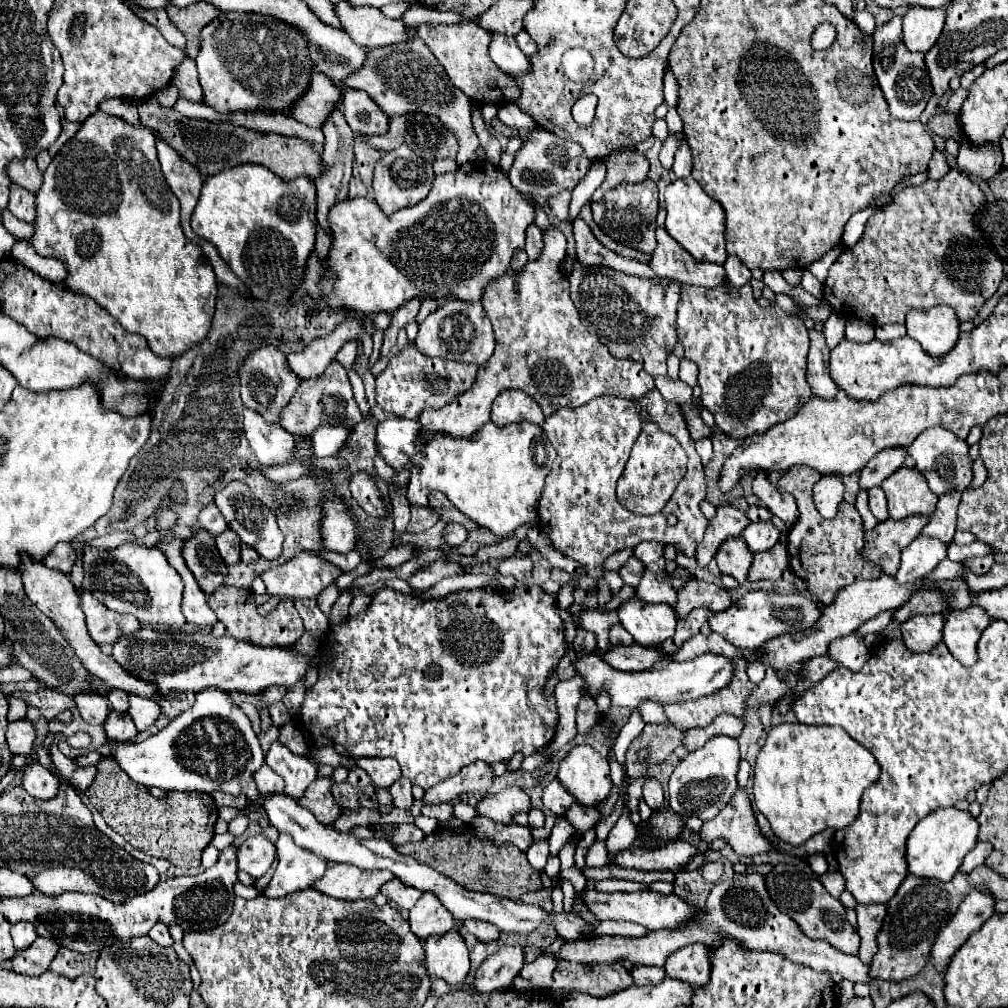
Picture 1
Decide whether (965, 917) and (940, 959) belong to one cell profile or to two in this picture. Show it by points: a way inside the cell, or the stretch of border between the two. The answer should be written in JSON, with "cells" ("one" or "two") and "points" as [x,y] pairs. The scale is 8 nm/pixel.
{"cells":"one","points":[[956,940]]}

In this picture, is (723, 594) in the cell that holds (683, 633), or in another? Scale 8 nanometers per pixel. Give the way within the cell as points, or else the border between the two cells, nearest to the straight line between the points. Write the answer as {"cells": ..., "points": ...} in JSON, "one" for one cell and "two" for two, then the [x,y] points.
{"cells":"two","points":[[677,617],[685,618],[686,616],[688,616],[688,614],[690,614],[692,610],[695,610],[696,608],[707,608],[708,610],[715,611]]}

